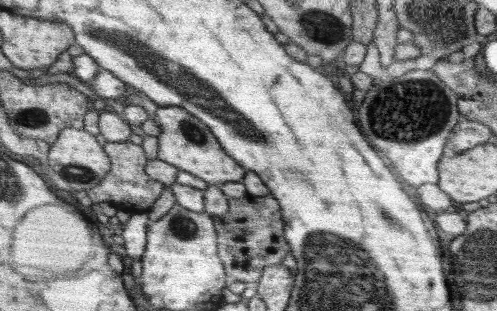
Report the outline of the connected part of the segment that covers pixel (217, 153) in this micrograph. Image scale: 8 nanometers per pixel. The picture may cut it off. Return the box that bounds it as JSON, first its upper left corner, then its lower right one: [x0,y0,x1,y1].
[119,94,246,184]

